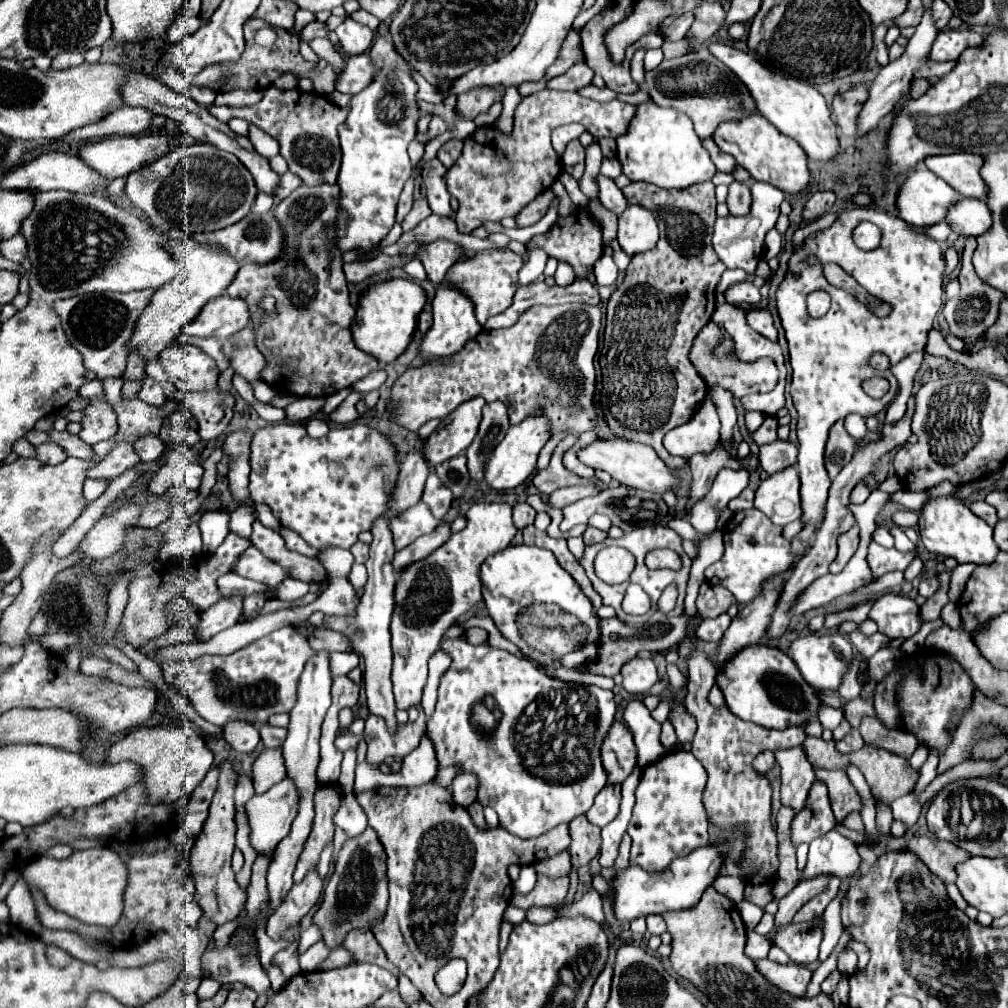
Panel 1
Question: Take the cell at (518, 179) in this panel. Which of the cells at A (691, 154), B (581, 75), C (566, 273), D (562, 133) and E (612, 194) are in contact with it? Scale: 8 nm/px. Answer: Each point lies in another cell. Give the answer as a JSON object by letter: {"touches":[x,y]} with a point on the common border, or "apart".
{"A":{"touches":[627,124]},"B":{"touches":[561,90]},"C":"apart","D":{"touches":[561,126]},"E":"apart"}

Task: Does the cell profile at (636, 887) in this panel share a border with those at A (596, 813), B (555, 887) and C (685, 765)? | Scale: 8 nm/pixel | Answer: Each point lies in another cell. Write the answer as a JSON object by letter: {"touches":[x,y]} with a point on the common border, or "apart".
{"A":"apart","B":"apart","C":{"touches":[670,863]}}

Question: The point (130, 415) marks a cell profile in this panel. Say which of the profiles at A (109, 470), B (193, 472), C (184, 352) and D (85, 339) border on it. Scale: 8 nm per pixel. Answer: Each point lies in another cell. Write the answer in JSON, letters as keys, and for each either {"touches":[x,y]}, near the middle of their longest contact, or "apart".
{"A":{"touches":[126,440]},"B":"apart","C":"apart","D":{"touches":[110,377]}}

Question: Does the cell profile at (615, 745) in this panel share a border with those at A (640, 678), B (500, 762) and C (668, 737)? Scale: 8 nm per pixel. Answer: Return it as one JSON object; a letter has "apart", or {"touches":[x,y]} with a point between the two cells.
{"A":"apart","B":{"touches":[600,750]},"C":"apart"}

